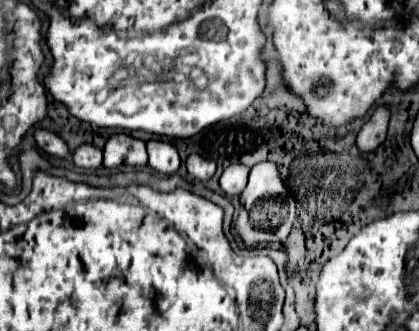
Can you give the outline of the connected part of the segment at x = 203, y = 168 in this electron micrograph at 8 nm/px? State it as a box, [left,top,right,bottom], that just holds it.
[186,153,216,181]

